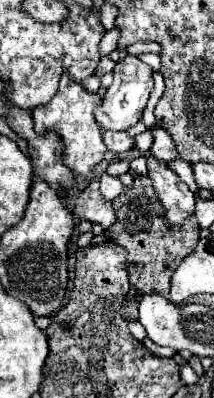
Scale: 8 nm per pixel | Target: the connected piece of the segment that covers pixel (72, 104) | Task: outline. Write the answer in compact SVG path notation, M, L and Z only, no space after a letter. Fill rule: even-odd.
M68 72L60 78L60 90L56 96L48 102L42 104L40 108L34 108L34 122L36 122L36 132L44 134L48 130L54 130L56 134L62 136L64 142L64 164L80 176L86 176L96 164L102 162L106 154L106 146L102 142L102 130L94 118L94 108L100 104L100 96L88 92L82 84L72 82L68 78Z

